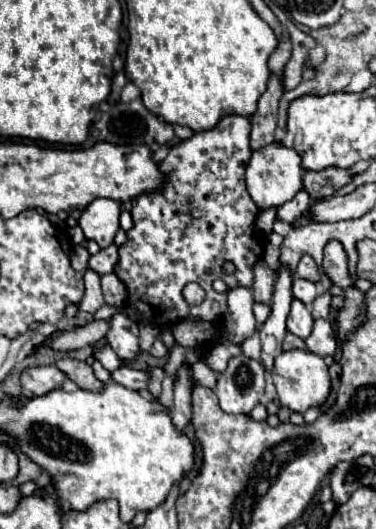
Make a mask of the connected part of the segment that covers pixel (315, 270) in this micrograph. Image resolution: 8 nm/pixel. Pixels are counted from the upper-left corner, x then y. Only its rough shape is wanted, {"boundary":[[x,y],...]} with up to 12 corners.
{"boundary":[[309,256],[297,266],[297,276],[319,282],[319,266]]}

